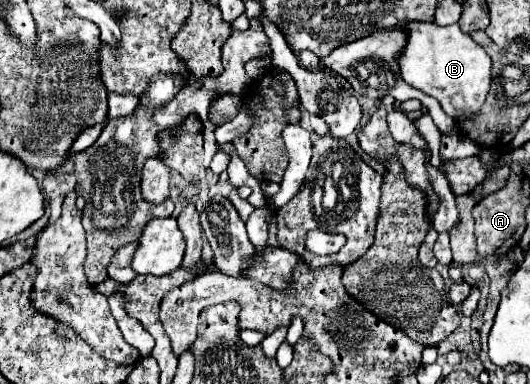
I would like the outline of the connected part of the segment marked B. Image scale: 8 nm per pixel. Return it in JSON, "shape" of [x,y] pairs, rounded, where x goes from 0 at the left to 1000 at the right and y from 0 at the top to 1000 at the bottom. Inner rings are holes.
{"shape":[[[770,57],[770,120],[755,146],[758,203],[808,250],[819,250],[853,307],[891,307],[885,286],[906,286],[925,234],[925,146],[864,63],[826,68],[823,57]]]}

